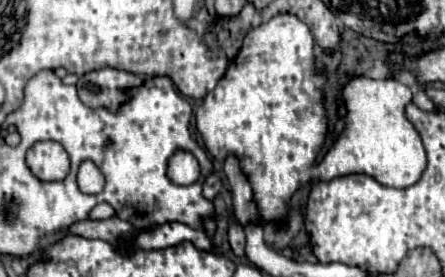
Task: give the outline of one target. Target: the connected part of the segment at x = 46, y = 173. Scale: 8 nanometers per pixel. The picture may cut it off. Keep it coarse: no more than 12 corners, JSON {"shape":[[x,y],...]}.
{"shape":[[37,142],[27,166],[39,180],[69,174],[69,156],[59,142]]}

